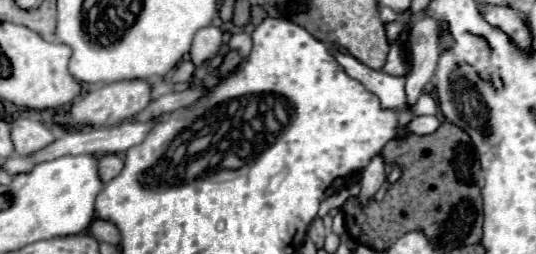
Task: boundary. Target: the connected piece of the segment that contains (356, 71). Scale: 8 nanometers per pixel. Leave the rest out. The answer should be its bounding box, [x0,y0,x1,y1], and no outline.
[331,46,407,110]

